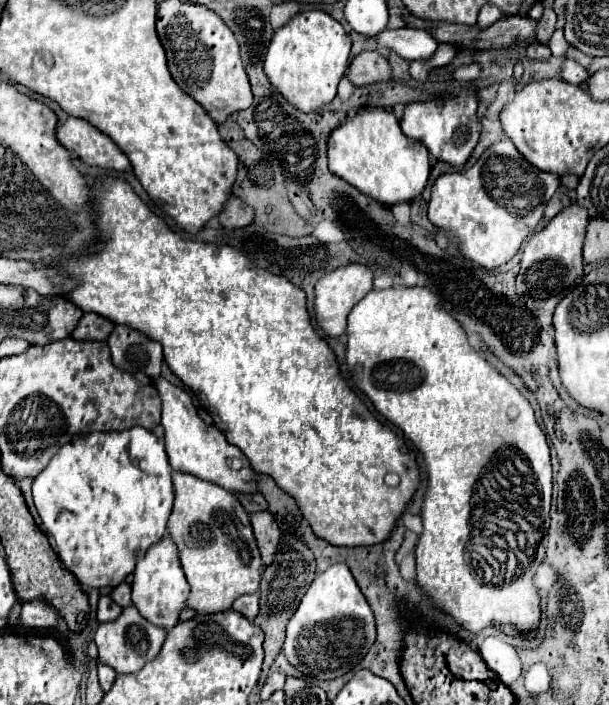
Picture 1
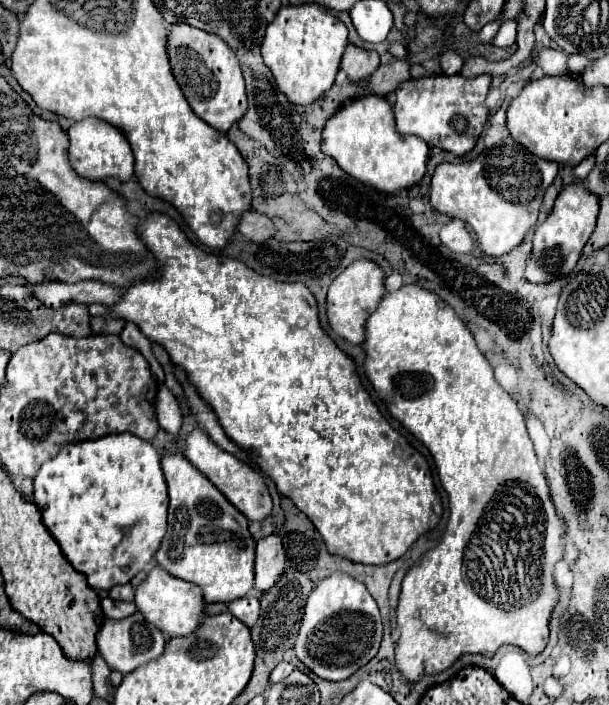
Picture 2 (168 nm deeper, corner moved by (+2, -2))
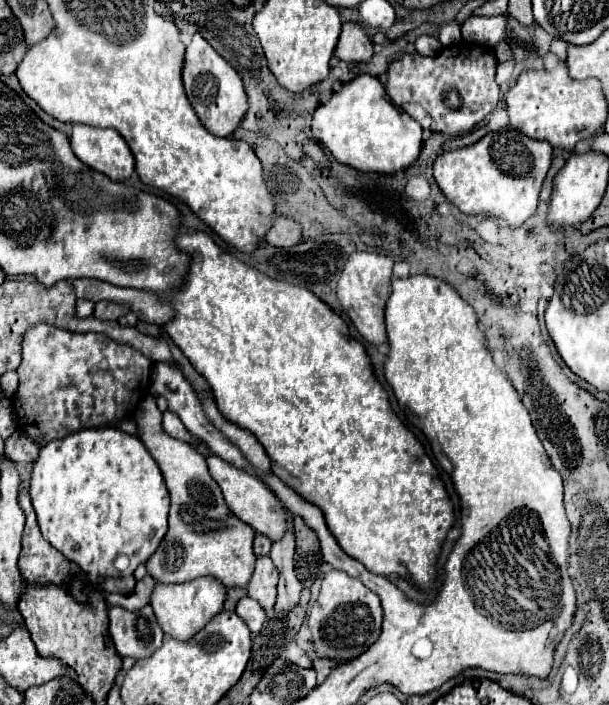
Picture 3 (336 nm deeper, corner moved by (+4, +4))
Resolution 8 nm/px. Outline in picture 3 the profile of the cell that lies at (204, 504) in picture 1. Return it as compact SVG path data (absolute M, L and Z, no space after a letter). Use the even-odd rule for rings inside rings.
M152 395L140 405L136 425L138 437L156 459L172 497L170 527L156 553L146 561L148 575L166 585L210 575L220 579L226 587L246 587L256 563L256 555L252 551L256 533L226 507L218 483L208 473L206 457L162 429L162 413Z

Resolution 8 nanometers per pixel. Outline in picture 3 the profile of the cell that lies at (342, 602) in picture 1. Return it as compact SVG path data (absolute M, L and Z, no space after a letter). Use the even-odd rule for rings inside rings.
M332 569L324 575L318 601L312 605L308 615L308 625L312 631L316 655L330 657L334 661L350 661L366 651L366 647L370 647L380 635L380 599L360 579L350 577L346 571Z

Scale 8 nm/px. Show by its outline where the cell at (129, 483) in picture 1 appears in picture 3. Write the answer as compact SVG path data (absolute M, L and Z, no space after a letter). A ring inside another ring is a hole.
M114 427L80 429L64 439L46 443L32 469L30 497L44 539L62 551L66 559L80 565L92 579L132 575L134 569L140 563L146 563L146 559L158 549L168 531L170 495L156 461L138 437ZM118 555L126 555L130 559L128 569L114 569L114 559Z

